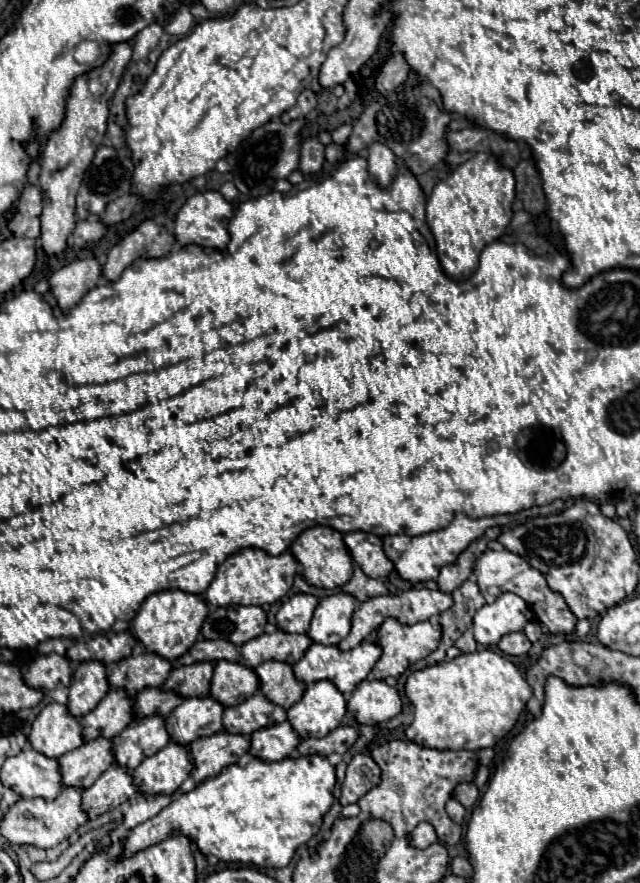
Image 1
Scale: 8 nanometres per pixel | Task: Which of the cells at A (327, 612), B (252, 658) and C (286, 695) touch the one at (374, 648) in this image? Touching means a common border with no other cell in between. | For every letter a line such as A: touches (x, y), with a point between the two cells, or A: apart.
A: touches (325, 644)
B: touches (303, 654)
C: touches (297, 676)

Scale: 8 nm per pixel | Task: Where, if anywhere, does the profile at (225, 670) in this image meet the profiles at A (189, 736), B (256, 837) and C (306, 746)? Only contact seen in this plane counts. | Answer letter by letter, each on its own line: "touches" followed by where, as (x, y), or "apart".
A: touches (217, 700)
B: apart
C: apart

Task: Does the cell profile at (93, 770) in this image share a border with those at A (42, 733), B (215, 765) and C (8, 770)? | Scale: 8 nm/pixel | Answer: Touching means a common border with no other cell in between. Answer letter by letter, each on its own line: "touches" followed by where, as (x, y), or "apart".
A: touches (71, 749)
B: apart
C: touches (61, 772)

